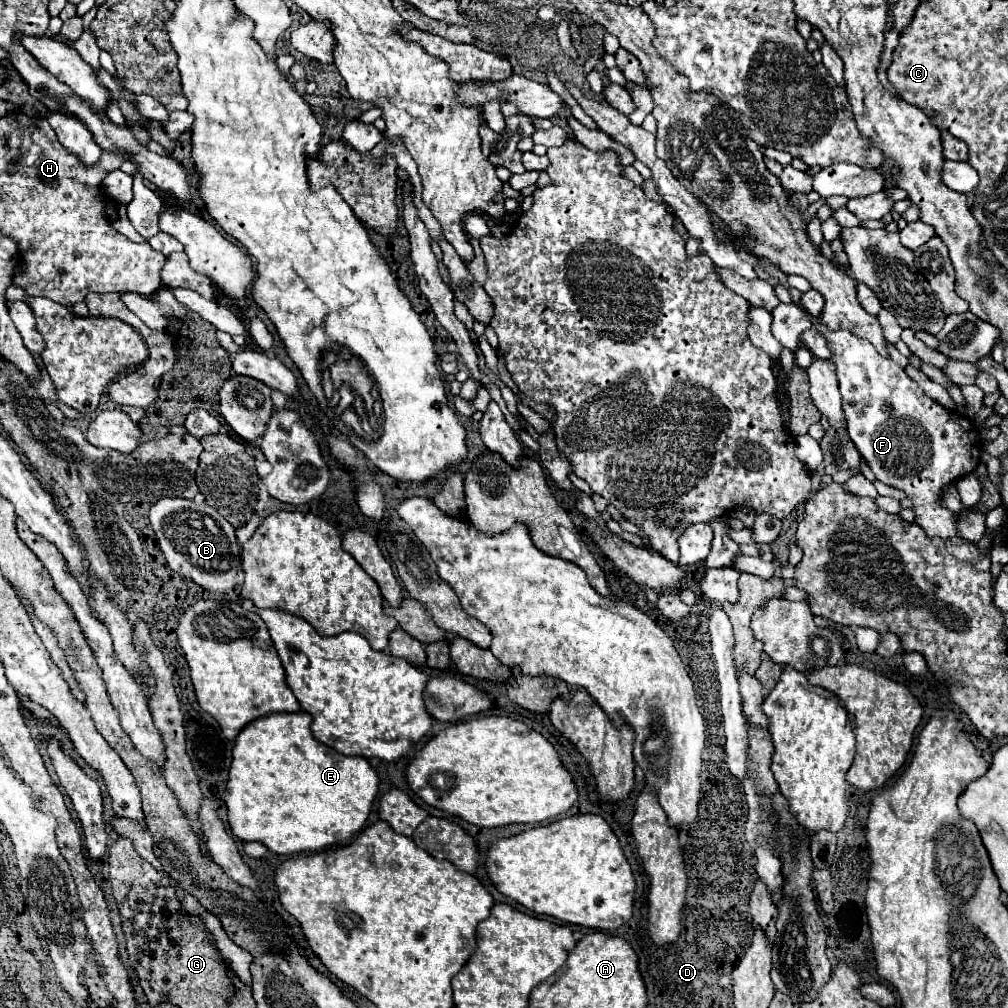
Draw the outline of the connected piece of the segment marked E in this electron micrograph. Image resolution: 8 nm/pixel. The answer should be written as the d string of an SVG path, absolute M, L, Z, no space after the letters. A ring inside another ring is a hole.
M307 712L271 714L247 724L235 738L223 800L229 812L229 826L239 840L261 842L279 856L297 856L345 846L363 830L379 792L379 774L367 758L345 756L317 742L311 734L311 722L313 718Z

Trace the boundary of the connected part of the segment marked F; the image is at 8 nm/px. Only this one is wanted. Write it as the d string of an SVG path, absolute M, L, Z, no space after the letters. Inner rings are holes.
M815 320L815 328L825 334L831 346L831 362L837 366L837 378L839 378L839 390L843 396L843 412L847 422L847 432L851 442L857 446L861 456L869 462L873 474L877 480L899 488L905 492L905 496L913 502L915 512L915 524L919 524L929 538L941 538L951 540L957 534L955 526L955 514L943 506L941 492L947 484L953 484L961 480L963 476L971 474L979 462L981 462L981 436L977 426L959 412L949 412L941 404L933 402L929 396L923 394L923 390L905 374L905 370L893 362L889 356L881 356L871 342L865 342L863 338L857 338L849 332L833 332L827 330L827 326L819 324Z

